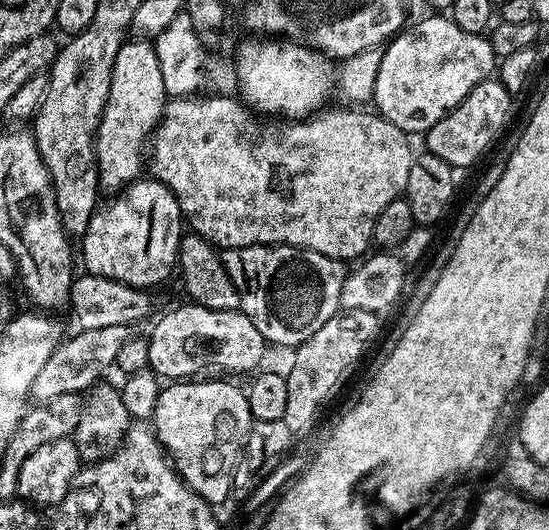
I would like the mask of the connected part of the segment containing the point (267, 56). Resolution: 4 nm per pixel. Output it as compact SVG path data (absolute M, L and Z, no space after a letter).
M292 40L265 41L269 42L245 46L237 54L235 69L240 97L254 111L285 120L304 120L314 112L324 111L325 101L335 94L337 76L334 63L321 51Z

